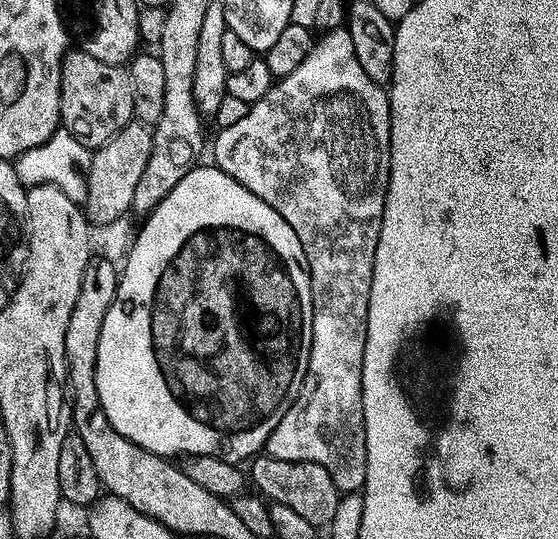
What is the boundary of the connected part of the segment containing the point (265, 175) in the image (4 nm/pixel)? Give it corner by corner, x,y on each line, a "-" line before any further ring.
347,29
330,31
319,36
318,42
313,46
312,51
290,73
290,77
279,80
262,97
262,101
251,104
249,112
238,125
233,125
219,132
216,139
216,159
215,166
219,167
234,181
238,181
254,197
258,197
270,209
277,211
298,233
298,241
302,241
304,246
304,261
308,264
308,274
312,276
312,304
314,305
314,329
312,330
312,352
310,353
310,365
306,373
306,381
300,390
298,401
282,417
282,425
274,429
274,433
268,439
266,448
267,454
278,461
290,461
291,463
313,463
322,465
326,473
334,481
334,485
341,493
363,492
368,480
368,446
366,445
366,425
364,424
364,386
362,385
362,373
364,372
364,358
366,357
366,341
368,340
368,318
370,317
370,297
372,296
372,282
374,281
374,265
376,264
376,250
378,241
382,237
382,225
384,224
384,214
386,213
386,197
390,189
390,165
392,164
392,100
389,92
380,87
370,77
366,77
366,72
362,70
362,65
358,62
358,53
354,53
354,41
350,41
350,33

